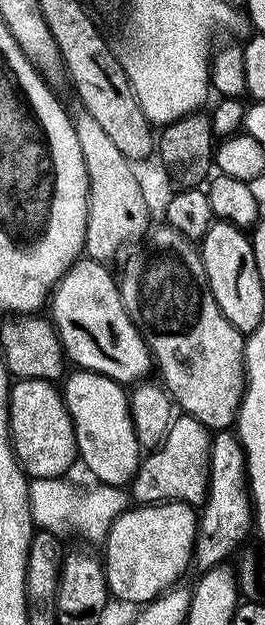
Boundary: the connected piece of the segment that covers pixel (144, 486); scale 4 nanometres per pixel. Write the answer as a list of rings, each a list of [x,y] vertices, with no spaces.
[[[182,413],[180,416],[174,417],[163,444],[155,450],[148,451],[138,464],[137,475],[133,477],[131,483],[131,489],[133,489],[133,494],[131,490],[132,501],[137,504],[148,504],[150,502],[204,503],[205,494],[209,491],[210,441],[211,431],[209,427],[192,418],[190,414]]]

